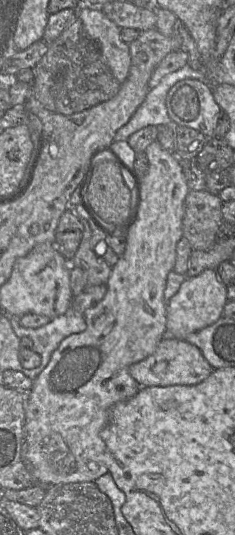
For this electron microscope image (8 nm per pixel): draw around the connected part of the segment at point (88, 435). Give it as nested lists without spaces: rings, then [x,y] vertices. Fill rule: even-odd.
[[[158,140],[153,141],[146,148],[145,153],[149,161],[149,167],[146,174],[140,178],[141,184],[139,205],[137,205],[137,219],[127,234],[127,243],[124,254],[119,256],[118,262],[112,266],[111,275],[107,283],[107,292],[101,301],[84,312],[83,315],[87,323],[86,330],[80,333],[71,334],[61,341],[57,349],[52,353],[47,366],[37,378],[33,380],[31,390],[25,394],[25,427],[22,459],[24,463],[25,457],[31,462],[37,471],[38,483],[59,484],[95,481],[105,473],[109,472],[108,467],[103,460],[106,451],[106,444],[101,437],[101,432],[108,424],[112,407],[119,402],[133,398],[141,389],[139,383],[129,373],[129,367],[153,354],[158,343],[164,336],[166,336],[167,302],[164,299],[164,290],[166,287],[167,276],[170,271],[174,270],[177,243],[183,237],[182,221],[184,215],[184,200],[190,189],[187,185],[180,160],[174,153],[165,150]]]

